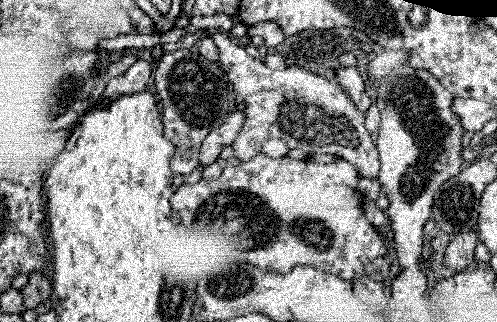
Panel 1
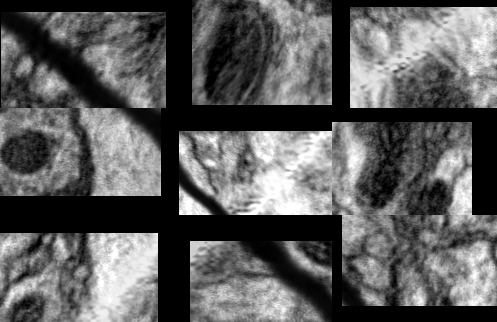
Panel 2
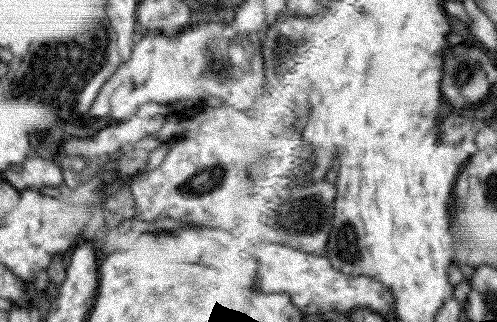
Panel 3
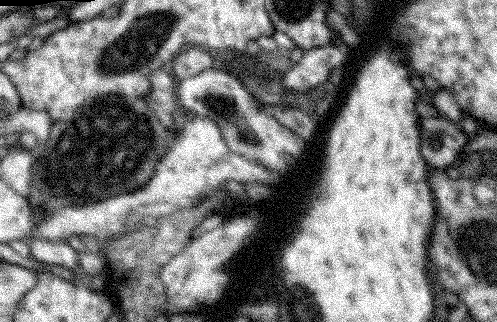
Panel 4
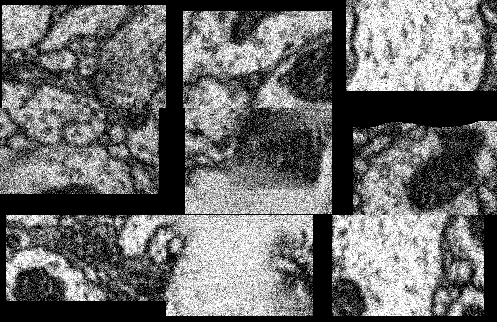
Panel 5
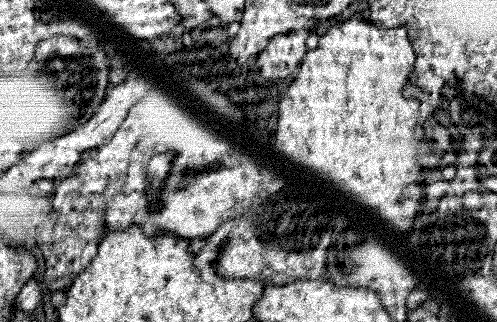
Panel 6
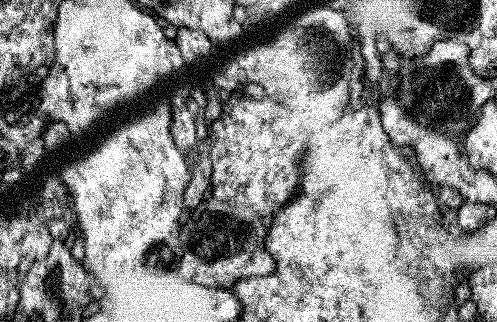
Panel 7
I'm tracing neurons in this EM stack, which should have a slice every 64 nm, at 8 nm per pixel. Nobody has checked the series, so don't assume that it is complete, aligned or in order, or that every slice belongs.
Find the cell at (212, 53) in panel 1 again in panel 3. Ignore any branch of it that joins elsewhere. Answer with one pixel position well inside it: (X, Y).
(303, 4)

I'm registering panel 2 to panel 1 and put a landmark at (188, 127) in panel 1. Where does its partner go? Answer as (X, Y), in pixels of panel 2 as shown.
(212, 99)

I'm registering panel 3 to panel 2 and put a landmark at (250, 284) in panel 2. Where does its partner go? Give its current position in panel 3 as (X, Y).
(306, 264)

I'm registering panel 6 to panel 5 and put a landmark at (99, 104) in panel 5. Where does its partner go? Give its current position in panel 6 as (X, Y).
(44, 260)

